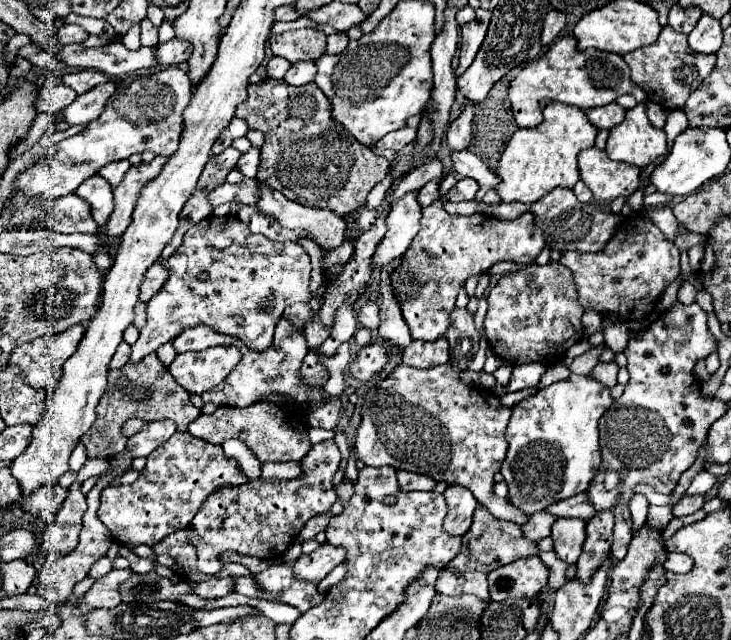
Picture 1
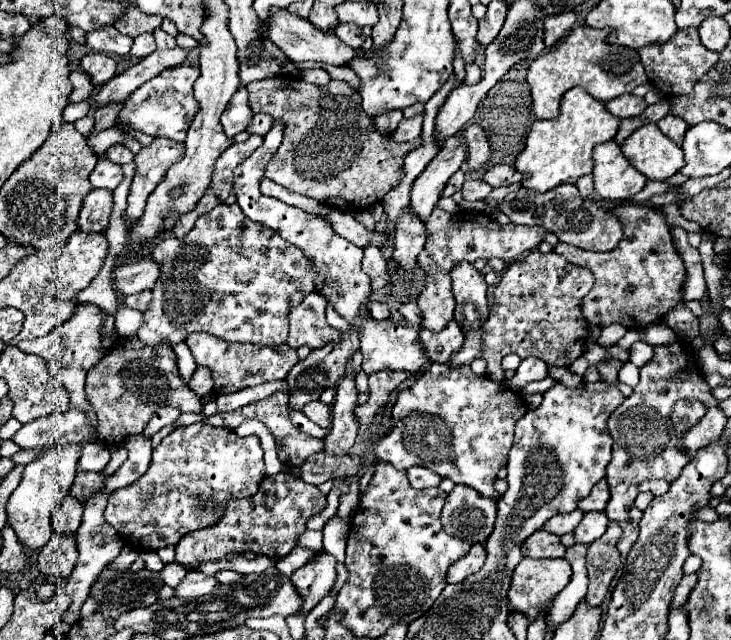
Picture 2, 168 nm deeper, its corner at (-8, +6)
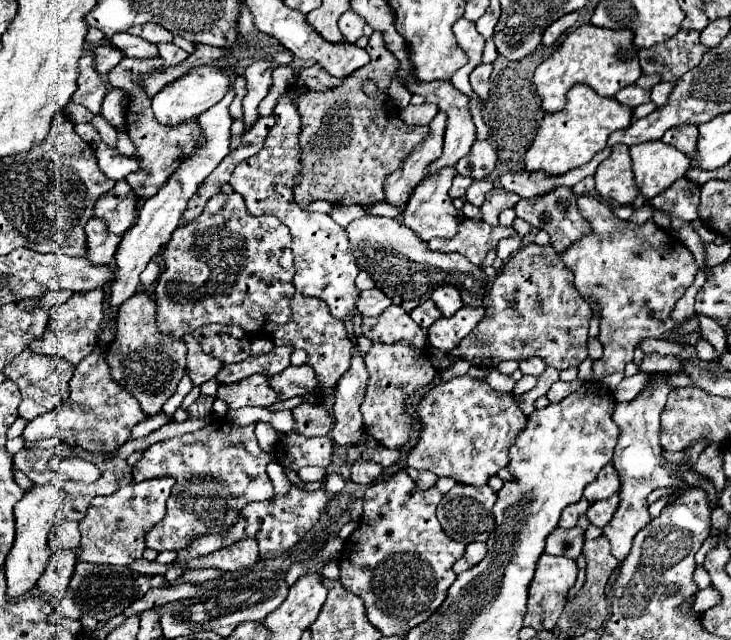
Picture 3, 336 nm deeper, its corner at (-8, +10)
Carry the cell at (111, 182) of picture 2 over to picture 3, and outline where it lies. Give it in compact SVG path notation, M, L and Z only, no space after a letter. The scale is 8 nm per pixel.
M97 144L95 148L95 156L99 162L99 168L105 176L109 176L111 180L123 180L127 174L135 172L139 168L137 158L131 156L121 156L115 148L107 148L107 144Z

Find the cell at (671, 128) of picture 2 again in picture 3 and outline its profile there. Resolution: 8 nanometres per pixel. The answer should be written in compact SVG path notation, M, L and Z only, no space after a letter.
M675 126L667 130L661 138L665 144L675 146L677 150L685 152L687 156L695 154L695 140L697 140L697 126Z

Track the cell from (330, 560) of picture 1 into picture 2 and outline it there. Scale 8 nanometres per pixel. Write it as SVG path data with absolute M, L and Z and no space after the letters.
M319 554L315 562L299 568L293 576L291 582L295 584L295 590L303 596L303 608L299 610L301 614L311 612L333 588L333 582L337 578L337 560L331 554Z

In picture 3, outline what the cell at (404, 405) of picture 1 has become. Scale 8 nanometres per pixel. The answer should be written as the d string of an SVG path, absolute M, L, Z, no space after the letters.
M469 374L433 386L415 406L415 412L421 420L421 434L419 442L411 448L405 464L417 470L429 470L437 476L449 476L461 484L471 486L487 484L491 476L495 476L503 466L509 464L509 446L515 440L515 432L519 432L519 428L523 428L523 424L527 422L527 416L517 406L513 394L497 392L485 380L471 378Z

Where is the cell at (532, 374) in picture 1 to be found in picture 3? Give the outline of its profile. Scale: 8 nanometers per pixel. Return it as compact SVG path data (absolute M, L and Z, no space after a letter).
M525 358L519 362L519 368L523 374L531 374L531 376L541 376L541 372L545 370L545 362L541 358Z

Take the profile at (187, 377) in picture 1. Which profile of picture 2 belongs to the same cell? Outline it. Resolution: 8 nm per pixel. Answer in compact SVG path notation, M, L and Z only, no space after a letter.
M199 366L189 382L189 388L197 394L197 396L205 396L211 392L213 388L213 376L211 376L211 370L209 368L203 368Z

